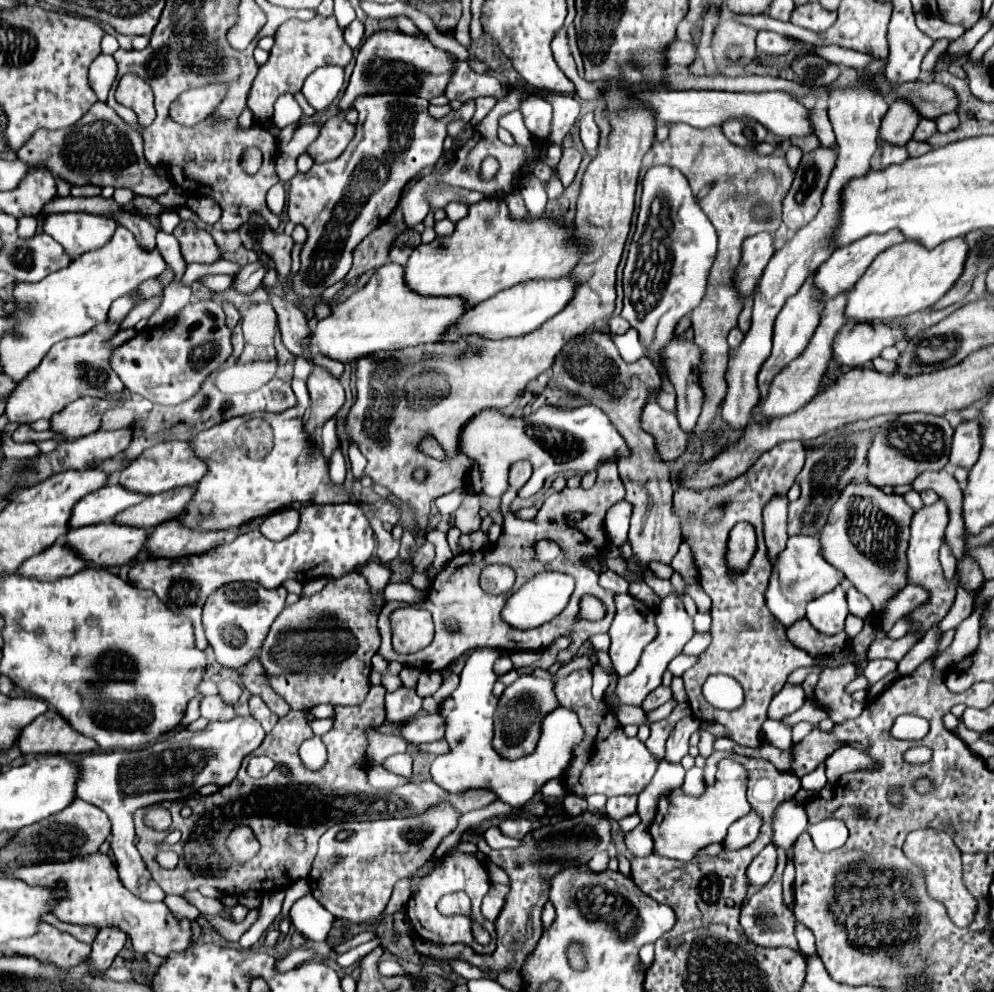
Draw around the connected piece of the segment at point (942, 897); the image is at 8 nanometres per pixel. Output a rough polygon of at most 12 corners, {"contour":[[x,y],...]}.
{"contour":[[914,830],[906,856],[956,926],[978,902],[962,880],[960,850],[944,830]]}

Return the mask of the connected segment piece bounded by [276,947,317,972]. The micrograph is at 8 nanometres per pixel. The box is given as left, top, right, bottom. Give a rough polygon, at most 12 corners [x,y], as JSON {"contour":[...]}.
{"contour":[[312,947],[292,949],[276,961],[276,969],[286,972],[316,956]]}

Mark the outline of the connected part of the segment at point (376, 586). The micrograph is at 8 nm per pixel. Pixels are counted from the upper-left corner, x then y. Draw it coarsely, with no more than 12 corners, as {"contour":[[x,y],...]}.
{"contour":[[368,562],[360,572],[374,594],[384,592],[391,576],[389,567]]}

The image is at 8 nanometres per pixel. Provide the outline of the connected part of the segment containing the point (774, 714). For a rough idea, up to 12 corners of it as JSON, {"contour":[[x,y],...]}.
{"contour":[[784,686],[770,706],[768,718],[782,720],[804,704],[802,686]]}

